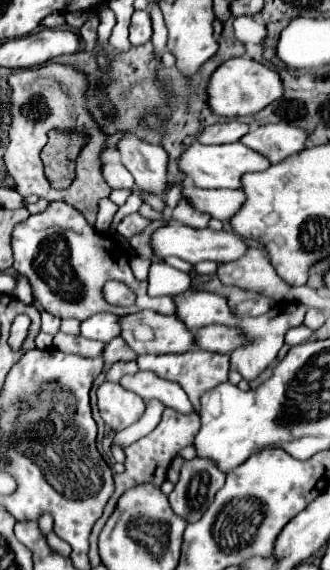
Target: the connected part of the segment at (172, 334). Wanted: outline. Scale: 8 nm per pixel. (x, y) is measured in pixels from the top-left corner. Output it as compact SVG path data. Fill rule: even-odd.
M141 311L135 315L127 315L121 319L121 337L127 345L139 355L165 355L165 353L187 353L195 349L195 333L175 315L161 315L155 311ZM139 325L147 325L153 329L151 341L141 341L135 335Z

